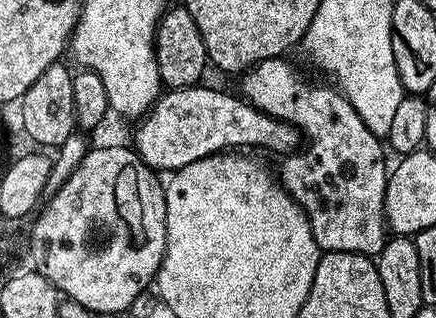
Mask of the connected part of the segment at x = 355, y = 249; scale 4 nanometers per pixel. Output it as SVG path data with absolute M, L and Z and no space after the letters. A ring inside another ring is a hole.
M268 58L240 75L240 93L246 102L297 126L304 135L301 149L280 159L279 181L307 216L321 251L376 256L387 241L385 193L390 167L385 166L386 147L367 128L342 91L340 94L312 82L285 61L289 60Z

